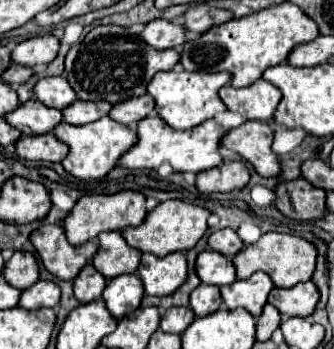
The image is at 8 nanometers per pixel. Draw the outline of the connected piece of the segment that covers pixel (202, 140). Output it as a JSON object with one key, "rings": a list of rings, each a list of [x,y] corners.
{"rings":[[[149,116],[137,122],[137,146],[133,150],[127,150],[121,154],[119,166],[123,168],[157,168],[159,164],[167,162],[173,166],[175,172],[203,172],[213,166],[221,164],[221,154],[219,154],[219,140],[223,136],[223,128],[217,126],[213,120],[203,122],[201,126],[195,126],[191,130],[177,132],[169,126],[159,116]]]}

